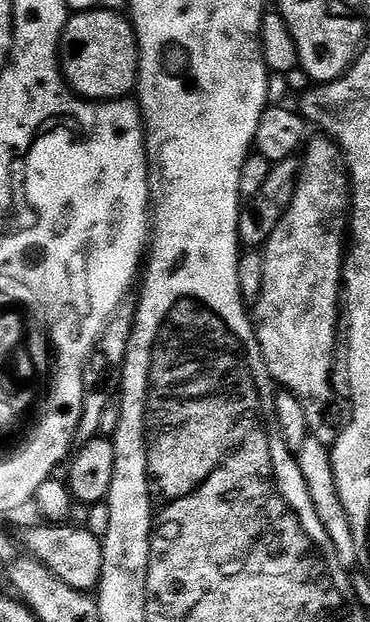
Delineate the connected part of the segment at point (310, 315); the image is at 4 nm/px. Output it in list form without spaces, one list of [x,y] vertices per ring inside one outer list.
[[[312,136],[306,142],[301,153],[303,166],[299,169],[299,177],[297,173],[291,200],[283,211],[283,218],[262,246],[263,286],[257,298],[259,306],[253,309],[255,338],[259,340],[271,380],[298,399],[312,430],[322,427],[327,404],[331,401],[331,364],[335,361],[335,328],[341,325],[341,282],[345,234],[349,229],[349,174],[344,165],[345,158],[332,138],[318,136]]]

